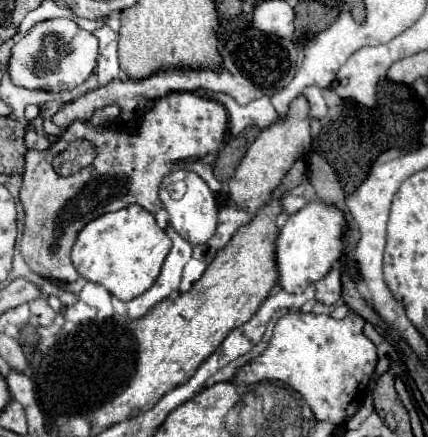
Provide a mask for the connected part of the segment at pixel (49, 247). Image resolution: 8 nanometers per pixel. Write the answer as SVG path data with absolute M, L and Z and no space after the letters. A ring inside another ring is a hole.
M178 93L162 97L144 115L136 135L120 131L114 117L120 115L116 105L96 111L88 121L72 123L66 133L46 151L28 151L22 173L20 201L26 213L24 237L20 251L24 261L40 277L58 281L76 281L78 271L70 261L70 249L78 231L92 219L128 207L132 203L142 205L150 213L162 209L158 199L158 187L170 173L176 161L200 159L212 163L228 131L228 113L222 103L200 97L198 93ZM74 139L88 139L96 147L96 159L70 177L62 177L54 171L52 159L62 153Z

